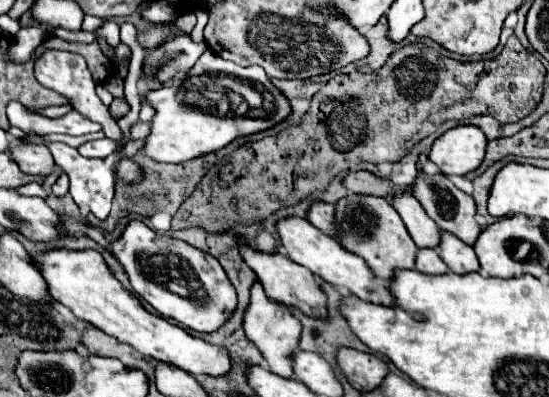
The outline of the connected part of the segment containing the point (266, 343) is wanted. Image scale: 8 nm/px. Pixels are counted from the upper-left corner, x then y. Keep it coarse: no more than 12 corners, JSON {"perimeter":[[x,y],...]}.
{"perimeter":[[257,283],[245,333],[271,371],[293,377],[301,321]]}

